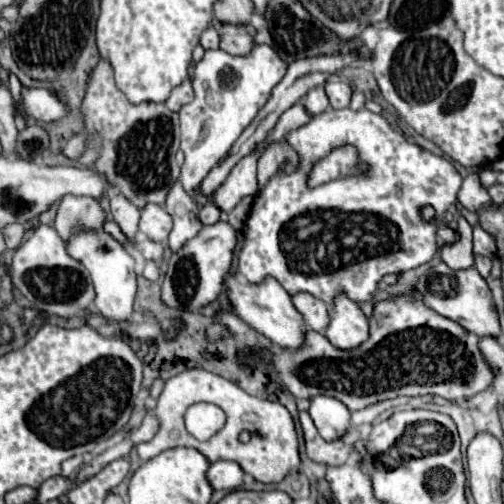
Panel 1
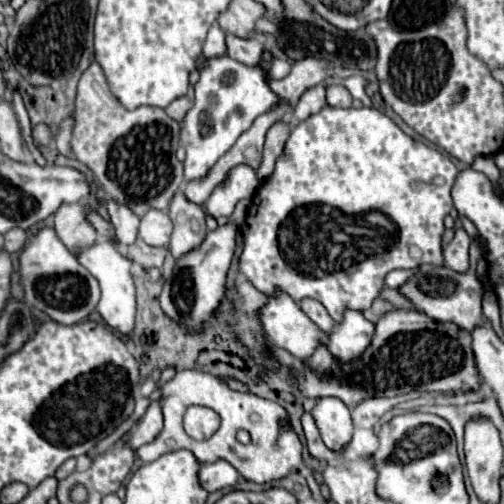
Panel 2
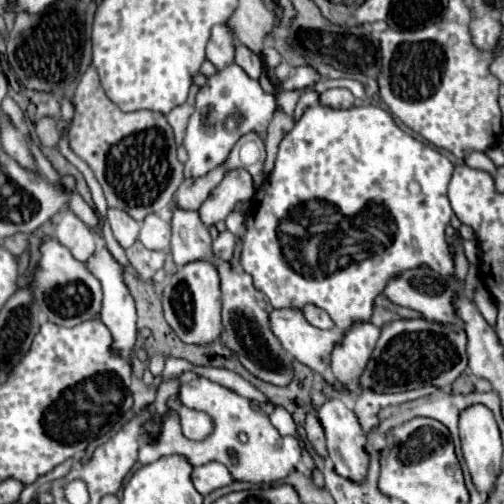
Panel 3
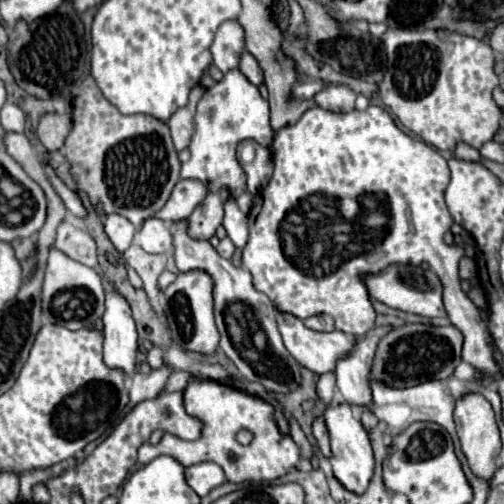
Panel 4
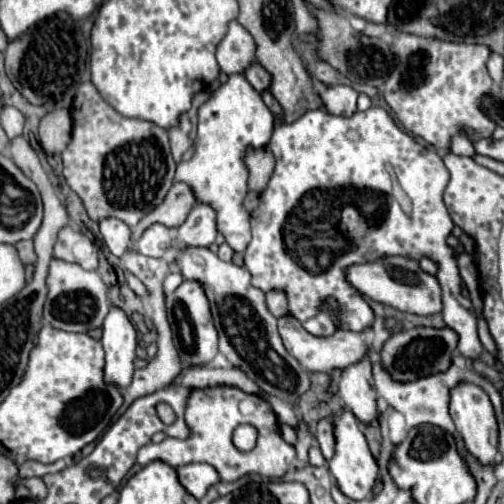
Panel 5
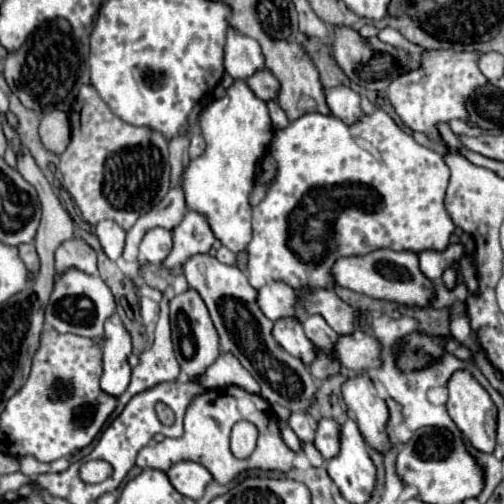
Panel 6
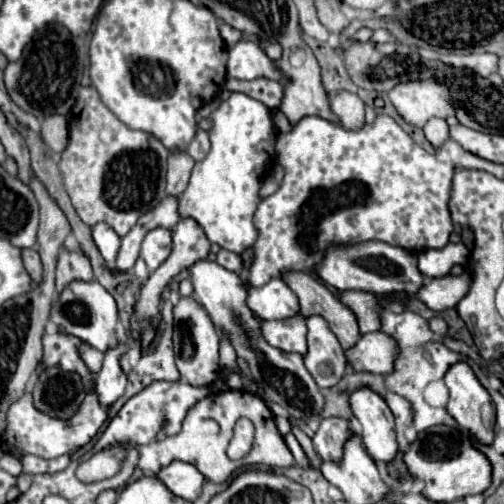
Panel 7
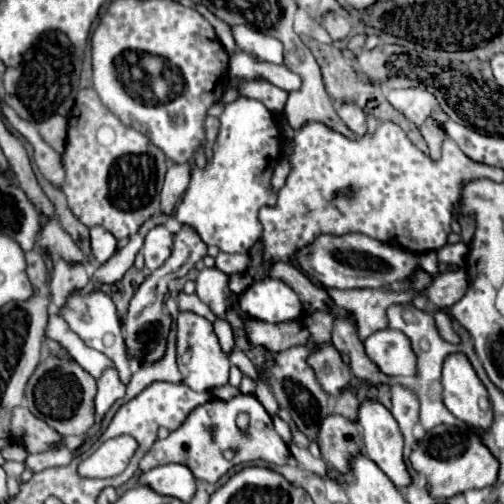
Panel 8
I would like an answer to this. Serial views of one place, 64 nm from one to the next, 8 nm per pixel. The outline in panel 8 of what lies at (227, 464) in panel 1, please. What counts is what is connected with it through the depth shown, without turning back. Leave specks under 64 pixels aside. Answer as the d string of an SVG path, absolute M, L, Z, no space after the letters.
M164 464L144 472L138 478L140 486L148 486L160 496L172 496L182 502L190 502L196 490L196 480L192 472L182 464Z

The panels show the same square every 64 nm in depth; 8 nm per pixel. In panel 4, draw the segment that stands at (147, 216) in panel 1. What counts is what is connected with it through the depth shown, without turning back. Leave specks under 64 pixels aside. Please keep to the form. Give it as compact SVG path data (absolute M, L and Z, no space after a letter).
M148 218L136 234L136 244L148 254L166 254L172 250L172 232L166 222Z

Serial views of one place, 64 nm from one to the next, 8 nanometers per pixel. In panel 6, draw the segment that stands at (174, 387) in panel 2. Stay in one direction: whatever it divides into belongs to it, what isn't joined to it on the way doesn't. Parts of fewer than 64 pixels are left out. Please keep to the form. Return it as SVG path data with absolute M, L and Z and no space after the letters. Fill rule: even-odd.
M226 386L216 390L206 390L196 396L196 400L188 406L184 418L184 434L180 438L166 438L162 442L150 442L138 452L136 464L146 470L168 470L172 464L190 460L202 464L218 484L228 484L242 470L280 470L286 472L292 468L294 452L284 444L278 428L278 418L272 406L258 394L250 394L238 386ZM238 420L248 420L258 428L258 444L256 450L246 460L236 460L230 454L230 430Z

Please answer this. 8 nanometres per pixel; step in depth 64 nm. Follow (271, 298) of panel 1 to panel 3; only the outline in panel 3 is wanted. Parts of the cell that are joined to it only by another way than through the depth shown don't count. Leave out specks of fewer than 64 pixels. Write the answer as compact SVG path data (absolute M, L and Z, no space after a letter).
M292 308L274 310L270 314L270 324L284 350L318 374L330 366L330 354L334 346L344 340L344 334L338 330L312 328L304 320L302 312L296 312Z

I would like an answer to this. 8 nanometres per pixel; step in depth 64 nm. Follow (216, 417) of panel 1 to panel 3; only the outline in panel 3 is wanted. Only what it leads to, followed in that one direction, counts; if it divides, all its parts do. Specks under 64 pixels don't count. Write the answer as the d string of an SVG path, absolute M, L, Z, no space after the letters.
M170 396L166 400L166 408L178 412L182 434L188 440L204 440L204 436L212 432L212 420L208 420L204 412L192 412L190 408L184 408L176 396Z

